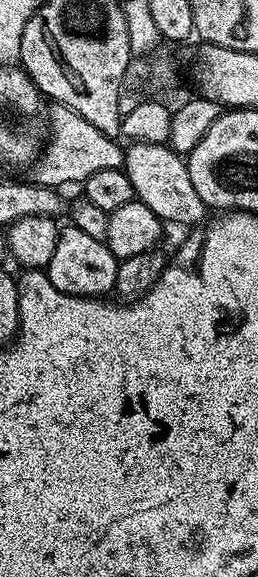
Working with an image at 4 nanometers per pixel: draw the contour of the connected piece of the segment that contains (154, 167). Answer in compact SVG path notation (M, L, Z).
M129 143L124 148L123 170L130 178L130 186L134 186L136 199L150 206L150 210L154 210L161 222L167 222L169 225L188 224L187 226L205 223L210 209L202 202L202 198L198 198L194 182L190 182L190 170L185 157L178 155L167 144Z

